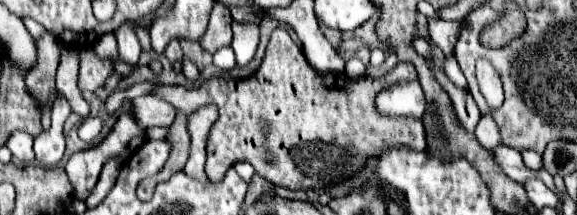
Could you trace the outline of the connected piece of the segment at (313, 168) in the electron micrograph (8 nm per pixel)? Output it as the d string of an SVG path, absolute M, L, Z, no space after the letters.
M276 28L272 32L270 44L266 48L266 56L258 72L246 80L208 80L198 90L186 90L184 86L156 86L152 90L154 96L170 102L176 108L176 118L166 134L170 142L170 158L162 172L155 174L150 180L144 182L144 188L157 186L160 182L168 180L172 174L182 170L188 161L190 152L190 132L188 132L188 116L206 104L215 104L218 108L218 120L210 128L208 142L206 142L206 174L212 182L220 182L222 174L234 162L250 162L258 176L266 178L276 186L284 186L290 190L322 190L332 184L340 184L342 178L350 178L358 172L370 156L376 156L378 150L406 144L414 150L426 150L426 134L424 126L418 118L392 118L376 110L376 96L378 92L390 88L402 80L416 80L416 68L408 62L400 62L388 76L376 80L370 76L364 78L348 78L344 72L338 74L318 74L306 60L304 52L292 42L286 30Z

